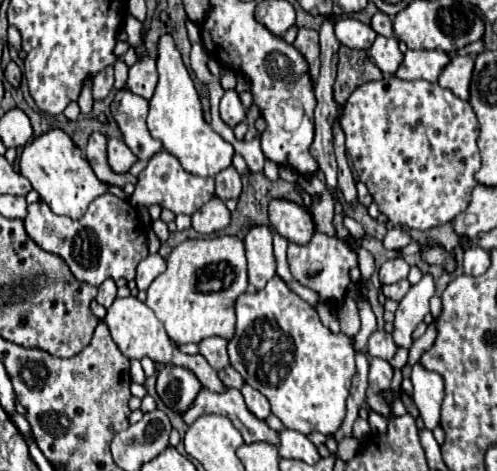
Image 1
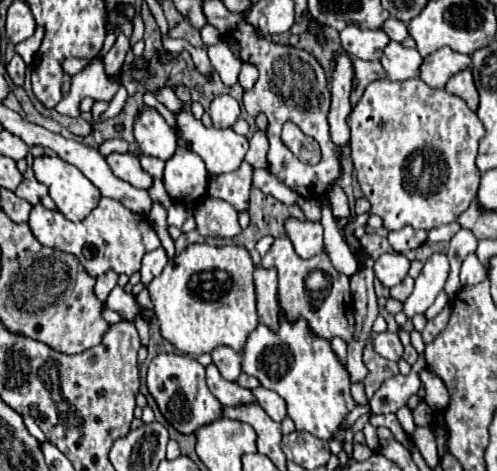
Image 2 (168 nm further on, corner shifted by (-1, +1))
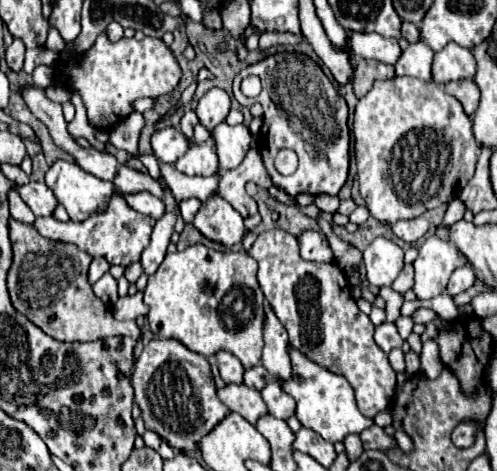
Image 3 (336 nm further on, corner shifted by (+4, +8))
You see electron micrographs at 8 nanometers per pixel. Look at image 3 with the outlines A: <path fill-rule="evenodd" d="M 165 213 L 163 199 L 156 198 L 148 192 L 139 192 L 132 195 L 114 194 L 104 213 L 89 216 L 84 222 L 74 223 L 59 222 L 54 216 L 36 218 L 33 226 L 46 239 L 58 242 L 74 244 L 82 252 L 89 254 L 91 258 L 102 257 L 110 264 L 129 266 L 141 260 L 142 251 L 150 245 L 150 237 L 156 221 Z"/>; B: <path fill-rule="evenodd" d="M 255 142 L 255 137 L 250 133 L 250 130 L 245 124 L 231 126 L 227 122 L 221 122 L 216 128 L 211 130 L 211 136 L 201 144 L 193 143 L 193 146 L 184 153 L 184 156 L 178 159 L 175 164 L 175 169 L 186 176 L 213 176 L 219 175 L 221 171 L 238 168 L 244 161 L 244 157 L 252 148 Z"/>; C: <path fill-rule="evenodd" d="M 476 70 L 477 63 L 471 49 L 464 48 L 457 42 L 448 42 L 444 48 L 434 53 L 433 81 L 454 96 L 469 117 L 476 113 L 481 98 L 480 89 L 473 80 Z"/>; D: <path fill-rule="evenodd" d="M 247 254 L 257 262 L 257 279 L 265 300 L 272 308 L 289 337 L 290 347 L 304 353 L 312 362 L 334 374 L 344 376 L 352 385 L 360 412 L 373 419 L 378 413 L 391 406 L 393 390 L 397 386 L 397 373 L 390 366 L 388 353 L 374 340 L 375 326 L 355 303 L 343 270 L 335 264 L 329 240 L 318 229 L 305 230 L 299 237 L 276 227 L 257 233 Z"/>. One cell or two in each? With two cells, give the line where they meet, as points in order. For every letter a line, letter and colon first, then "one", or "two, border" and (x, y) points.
A: two, border (124, 195), (125, 201), (134, 209), (156, 220)
B: two, border (212, 135), (218, 169), (220, 171)
C: two, border (472, 80), (451, 80), (442, 86)
D: two, border (296, 238), (295, 242), (298, 245), (298, 253), (302, 258), (309, 261), (334, 263)

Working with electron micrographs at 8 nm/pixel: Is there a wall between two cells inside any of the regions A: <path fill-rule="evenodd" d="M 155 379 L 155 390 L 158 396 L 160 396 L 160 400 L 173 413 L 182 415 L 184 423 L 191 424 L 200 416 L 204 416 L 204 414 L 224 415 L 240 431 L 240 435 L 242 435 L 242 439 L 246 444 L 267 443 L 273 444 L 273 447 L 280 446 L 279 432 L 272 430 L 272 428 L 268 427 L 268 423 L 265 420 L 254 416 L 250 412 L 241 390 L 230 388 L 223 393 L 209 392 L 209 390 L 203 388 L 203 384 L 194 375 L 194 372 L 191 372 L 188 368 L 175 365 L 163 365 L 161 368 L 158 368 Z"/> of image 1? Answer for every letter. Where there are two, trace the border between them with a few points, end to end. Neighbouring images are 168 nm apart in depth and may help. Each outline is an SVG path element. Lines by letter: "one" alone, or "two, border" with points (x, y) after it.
A: two, border (203, 388), (193, 402), (183, 415)

